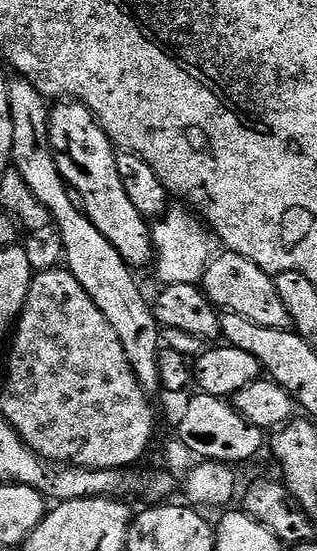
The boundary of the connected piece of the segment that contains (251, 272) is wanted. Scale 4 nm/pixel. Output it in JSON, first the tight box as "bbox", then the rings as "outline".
{"bbox":[201,252,292,329],"outline":[[[234,252],[226,253],[216,253],[207,265],[207,271],[203,273],[201,289],[207,299],[216,308],[222,308],[228,314],[245,316],[245,320],[253,320],[253,324],[261,328],[292,329],[289,312],[286,311],[281,296],[277,296],[274,277],[266,274],[253,260]]]}

